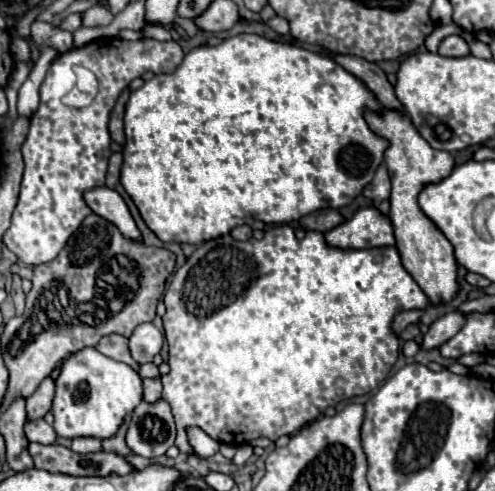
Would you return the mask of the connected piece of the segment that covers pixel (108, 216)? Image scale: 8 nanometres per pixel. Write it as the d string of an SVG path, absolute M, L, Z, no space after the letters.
M94 187L90 191L84 193L84 201L86 205L100 217L104 217L106 221L114 223L124 237L130 239L142 239L140 231L124 203L124 199L110 187Z

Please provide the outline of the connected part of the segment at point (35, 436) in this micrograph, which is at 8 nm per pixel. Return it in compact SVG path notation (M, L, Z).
M34 419L32 423L24 425L24 433L28 441L50 445L56 441L56 431L52 425L48 425L44 419Z

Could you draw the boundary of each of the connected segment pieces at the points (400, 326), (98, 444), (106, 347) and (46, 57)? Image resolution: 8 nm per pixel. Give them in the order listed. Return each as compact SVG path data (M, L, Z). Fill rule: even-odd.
M416 309L414 311L400 311L400 313L396 313L396 317L392 321L392 331L396 335L400 335L410 323L418 323L420 315L422 315L422 311L416 311Z
M76 437L72 441L70 449L76 451L76 453L92 453L92 451L102 449L102 441L100 439L88 439L88 437Z
M119 334L104 336L95 348L110 358L130 365L138 373L138 364L130 355L128 338Z
M50 47L42 49L42 55L40 55L36 67L32 69L28 79L20 87L20 93L18 93L18 115L32 117L32 113L38 109L38 105L40 105L40 83L42 83L42 79L46 75L50 63L56 59L56 55L58 55L58 51L54 51Z

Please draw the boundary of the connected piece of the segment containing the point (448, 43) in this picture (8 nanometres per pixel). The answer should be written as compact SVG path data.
M450 35L440 43L438 53L446 57L466 57L470 55L470 49L468 49L468 43L460 35Z

